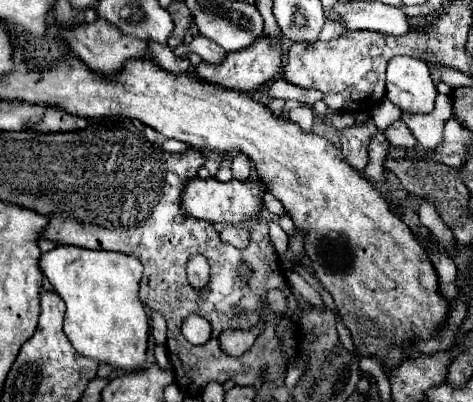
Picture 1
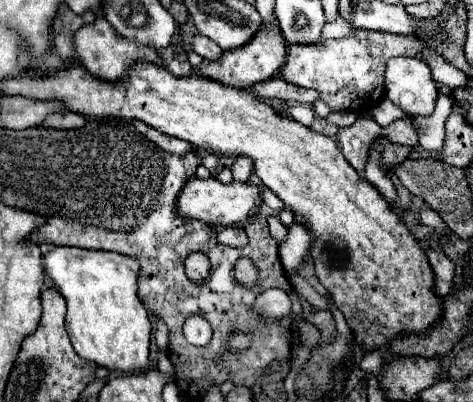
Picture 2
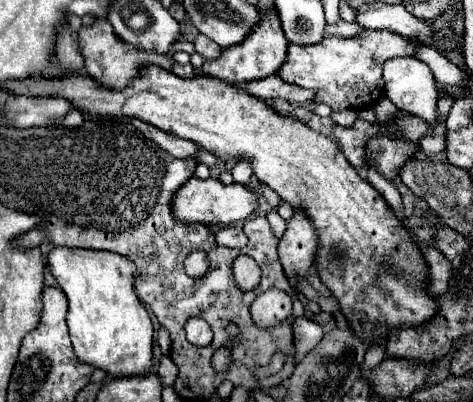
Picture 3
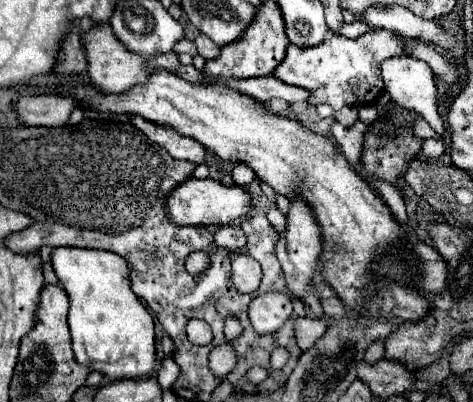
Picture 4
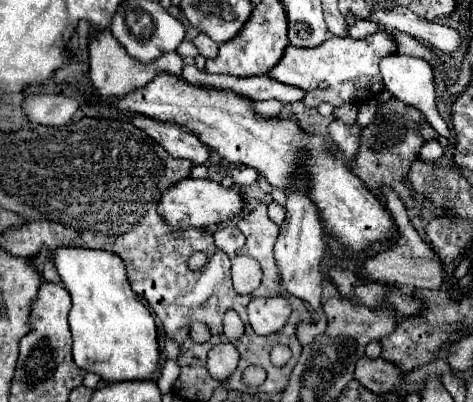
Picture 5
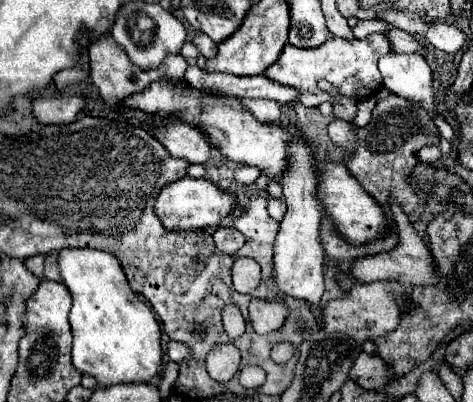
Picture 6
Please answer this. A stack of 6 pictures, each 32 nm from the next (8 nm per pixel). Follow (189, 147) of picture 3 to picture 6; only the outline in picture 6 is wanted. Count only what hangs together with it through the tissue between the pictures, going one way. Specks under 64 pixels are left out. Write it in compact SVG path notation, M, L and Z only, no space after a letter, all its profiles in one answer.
M180 122L174 126L160 126L154 124L154 138L166 146L170 156L184 158L190 164L204 164L210 156L210 142L202 128Z

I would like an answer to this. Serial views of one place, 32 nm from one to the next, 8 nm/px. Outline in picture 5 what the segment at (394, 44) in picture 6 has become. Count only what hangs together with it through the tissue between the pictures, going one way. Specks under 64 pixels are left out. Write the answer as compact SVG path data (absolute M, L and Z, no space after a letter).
M392 32L392 40L396 42L398 54L410 54L410 56L418 56L424 58L426 62L430 62L432 66L436 66L438 70L442 70L442 62L436 58L436 54L432 54L424 44L420 44L416 38L402 34L402 32Z

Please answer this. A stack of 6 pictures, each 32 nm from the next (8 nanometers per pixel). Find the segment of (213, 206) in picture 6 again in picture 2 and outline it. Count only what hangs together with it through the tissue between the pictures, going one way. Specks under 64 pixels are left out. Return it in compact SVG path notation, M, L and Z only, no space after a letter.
M196 176L184 184L176 200L176 212L180 218L204 220L210 226L230 226L236 222L250 220L252 216L258 214L258 206L260 206L260 192L252 184L242 184L242 182L222 184L216 178L200 180Z

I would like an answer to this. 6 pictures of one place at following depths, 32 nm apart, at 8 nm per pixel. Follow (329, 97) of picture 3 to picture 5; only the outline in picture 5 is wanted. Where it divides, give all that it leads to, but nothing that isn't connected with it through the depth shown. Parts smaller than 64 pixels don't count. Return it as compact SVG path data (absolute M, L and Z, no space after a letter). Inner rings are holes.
M386 32L370 34L364 40L332 36L316 48L286 46L284 56L280 58L280 64L276 64L276 68L272 68L268 76L282 84L304 90L302 102L306 106L318 106L322 102L330 102L332 106L342 106L344 102L360 104L364 100L376 98L384 90L378 62L380 58L394 54L394 52L396 52L396 44L392 42L392 36ZM320 82L326 82L328 88L322 90Z

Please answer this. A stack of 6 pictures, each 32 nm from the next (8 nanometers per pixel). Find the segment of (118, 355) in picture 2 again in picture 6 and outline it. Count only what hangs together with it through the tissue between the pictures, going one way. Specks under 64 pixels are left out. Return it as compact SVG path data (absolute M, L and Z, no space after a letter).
M66 248L60 252L58 266L72 294L74 368L96 378L100 386L156 382L162 374L162 330L150 306L130 290L120 262L104 250Z

